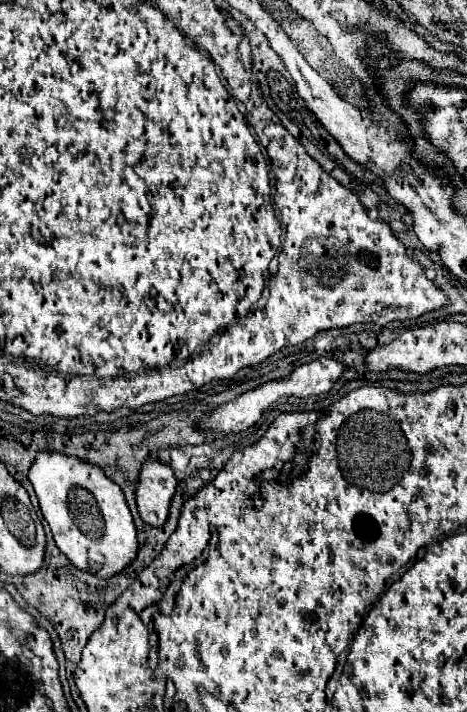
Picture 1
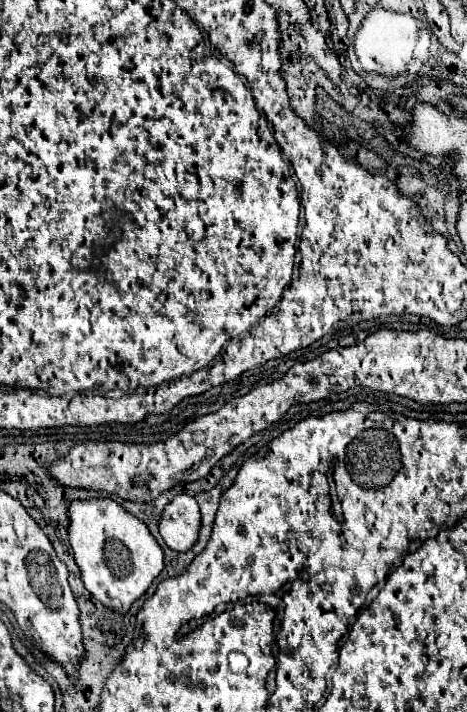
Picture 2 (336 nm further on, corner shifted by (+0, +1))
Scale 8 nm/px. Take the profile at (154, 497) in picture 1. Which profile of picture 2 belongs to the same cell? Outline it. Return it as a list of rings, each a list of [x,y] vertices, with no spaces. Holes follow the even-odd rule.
[[[177,495],[163,511],[159,521],[159,533],[167,547],[185,553],[199,539],[201,513],[199,505],[191,495]]]

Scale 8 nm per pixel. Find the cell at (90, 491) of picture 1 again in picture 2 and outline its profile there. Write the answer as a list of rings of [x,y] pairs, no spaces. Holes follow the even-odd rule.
[[[113,499],[75,501],[69,507],[69,541],[85,589],[111,611],[125,615],[165,567],[165,555],[151,531]]]

